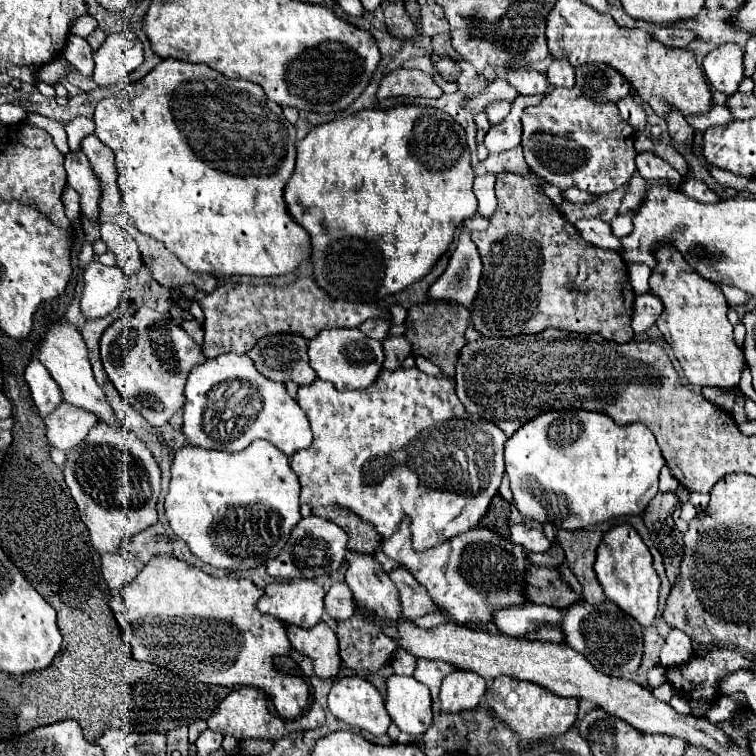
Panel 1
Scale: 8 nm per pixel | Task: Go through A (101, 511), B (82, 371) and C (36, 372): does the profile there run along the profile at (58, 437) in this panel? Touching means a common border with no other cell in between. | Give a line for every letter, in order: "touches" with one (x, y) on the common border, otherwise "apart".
A: touches (84, 440)
B: touches (82, 408)
C: touches (54, 410)

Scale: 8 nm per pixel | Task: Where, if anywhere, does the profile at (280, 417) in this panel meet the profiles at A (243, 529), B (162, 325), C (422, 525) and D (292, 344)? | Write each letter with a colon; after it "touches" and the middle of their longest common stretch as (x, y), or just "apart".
A: touches (243, 449)
B: touches (186, 382)
C: touches (309, 426)
D: touches (261, 372)

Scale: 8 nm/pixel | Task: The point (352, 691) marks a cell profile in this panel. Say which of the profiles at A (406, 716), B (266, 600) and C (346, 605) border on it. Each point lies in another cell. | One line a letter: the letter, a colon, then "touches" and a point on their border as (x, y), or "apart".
A: touches (387, 711)
B: apart
C: apart

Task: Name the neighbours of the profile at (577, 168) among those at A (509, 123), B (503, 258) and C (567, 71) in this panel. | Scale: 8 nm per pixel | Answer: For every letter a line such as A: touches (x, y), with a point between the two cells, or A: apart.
A: touches (523, 112)
B: touches (539, 176)
C: touches (562, 87)

